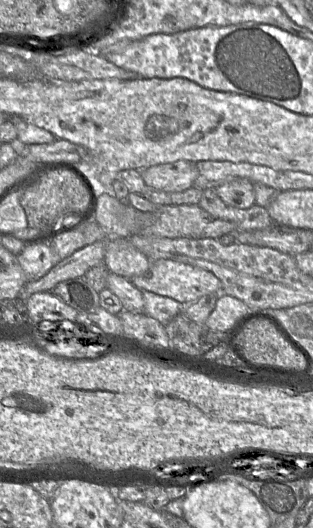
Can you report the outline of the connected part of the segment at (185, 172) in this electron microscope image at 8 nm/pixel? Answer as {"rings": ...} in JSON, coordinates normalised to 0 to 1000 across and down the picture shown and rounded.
{"rings":[[[572,303],[521,309],[450,322],[460,347],[489,358],[578,364],[617,352],[633,335],[623,307]]]}

